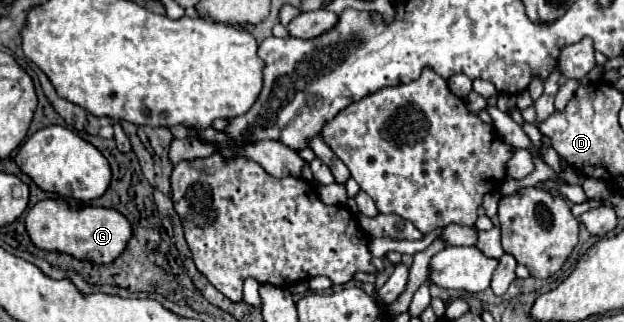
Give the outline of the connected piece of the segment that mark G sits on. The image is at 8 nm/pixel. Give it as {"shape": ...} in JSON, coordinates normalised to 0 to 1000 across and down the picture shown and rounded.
{"shape":[[[74,615],[54,634],[42,665],[42,714],[48,745],[64,776],[103,783],[125,807],[144,807],[154,820],[173,820],[186,807],[212,733],[208,689],[192,658],[154,640],[119,646],[99,615]]]}

